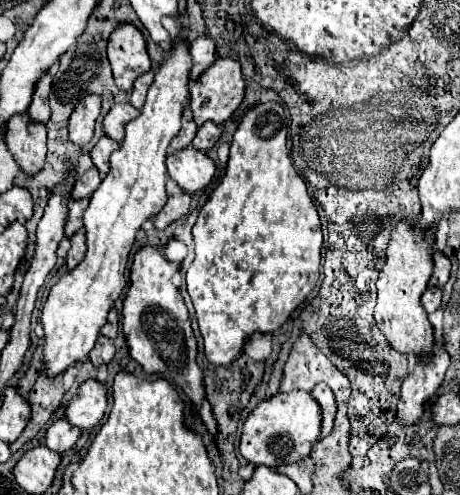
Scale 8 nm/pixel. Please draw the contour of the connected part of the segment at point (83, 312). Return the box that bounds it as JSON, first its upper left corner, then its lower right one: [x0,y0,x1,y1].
[41,18,191,376]

